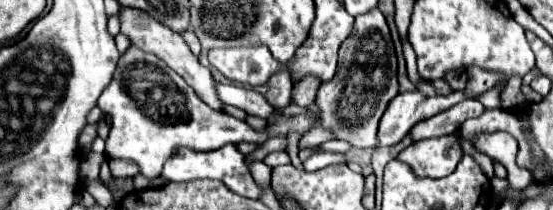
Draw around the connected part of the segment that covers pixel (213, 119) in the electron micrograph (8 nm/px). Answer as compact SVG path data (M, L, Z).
M131 45L127 53L121 55L117 71L111 85L99 97L99 107L103 113L111 115L111 131L107 137L105 153L115 159L131 159L139 163L141 173L149 179L161 175L165 161L173 155L177 147L189 147L195 151L215 151L227 143L265 143L271 137L287 137L289 133L305 135L319 123L319 107L311 103L305 113L283 117L275 115L269 123L257 131L245 121L239 121L223 111L215 111L203 103L195 91L185 83L183 77L175 75L157 55L145 53Z

